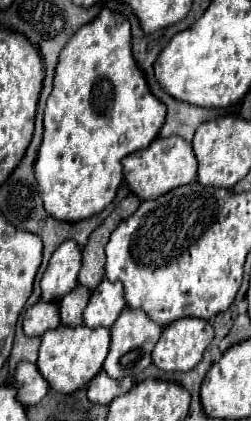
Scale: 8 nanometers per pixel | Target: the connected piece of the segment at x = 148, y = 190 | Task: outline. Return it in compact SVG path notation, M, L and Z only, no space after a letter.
M157 137L149 147L123 159L123 175L129 189L139 199L157 199L159 195L191 183L197 177L197 157L183 137Z

